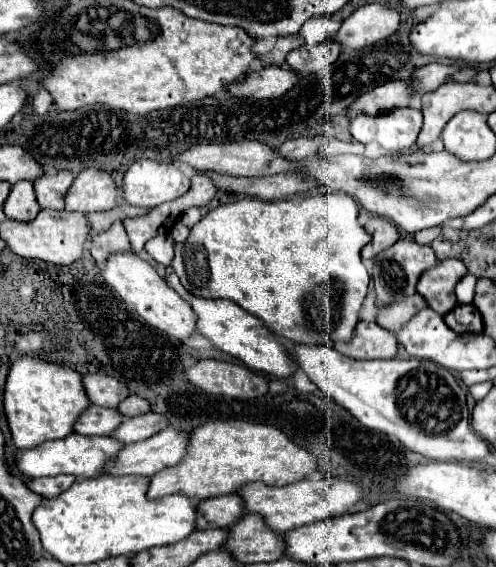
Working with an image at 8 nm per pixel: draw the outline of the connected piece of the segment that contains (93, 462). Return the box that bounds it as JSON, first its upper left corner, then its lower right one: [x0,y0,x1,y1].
[16,433,122,477]

